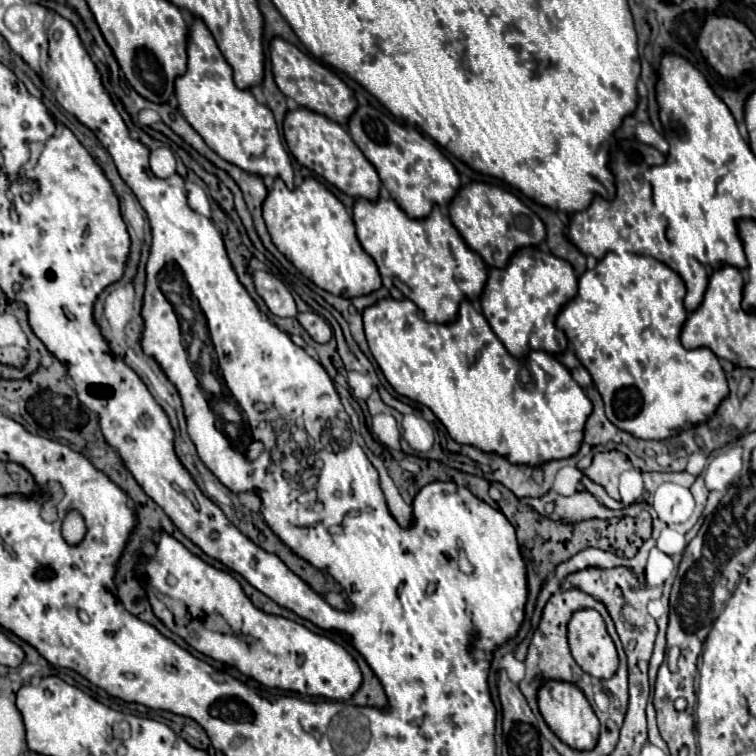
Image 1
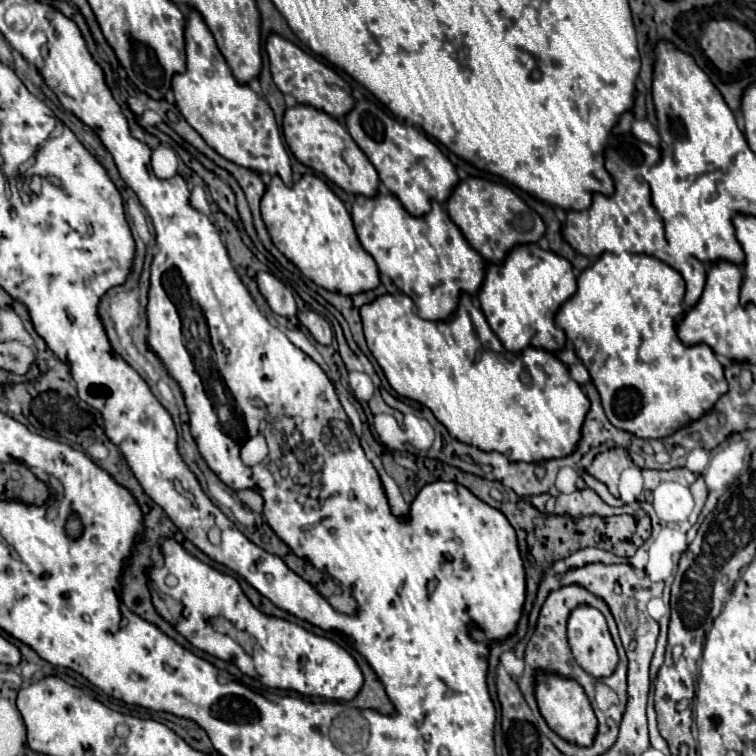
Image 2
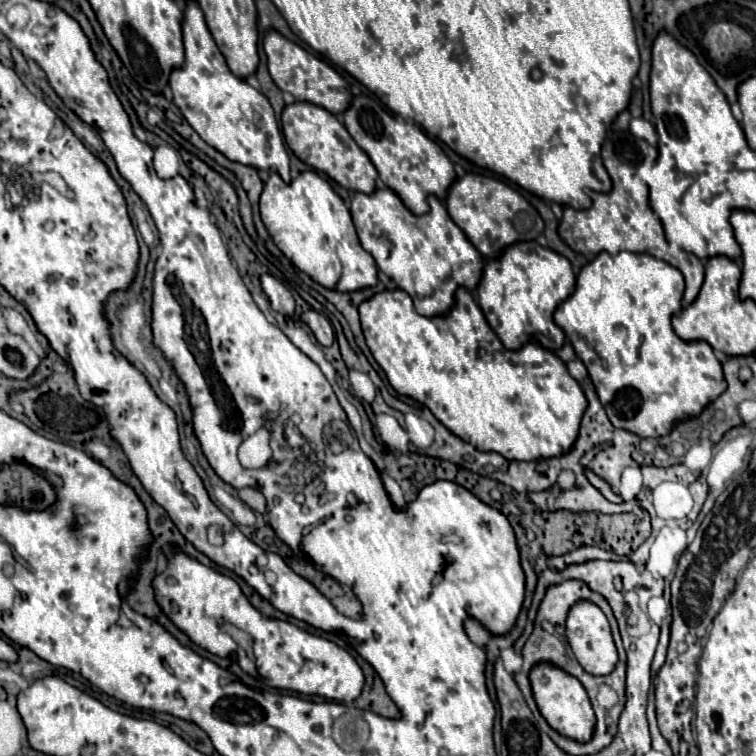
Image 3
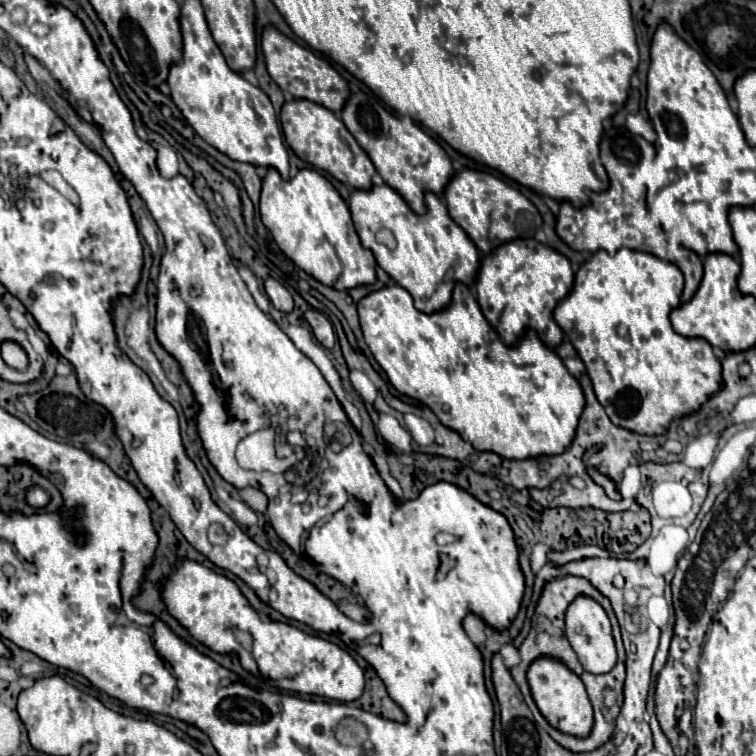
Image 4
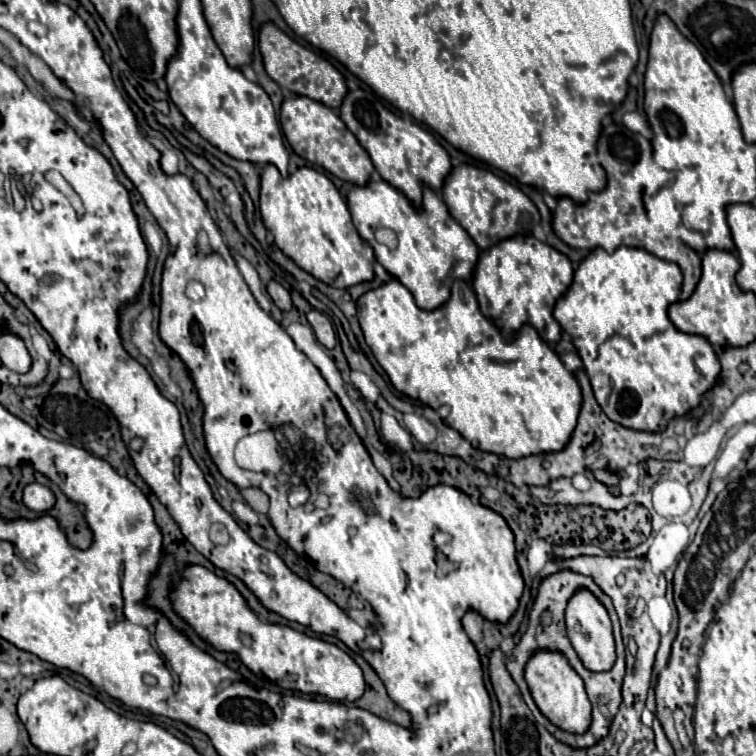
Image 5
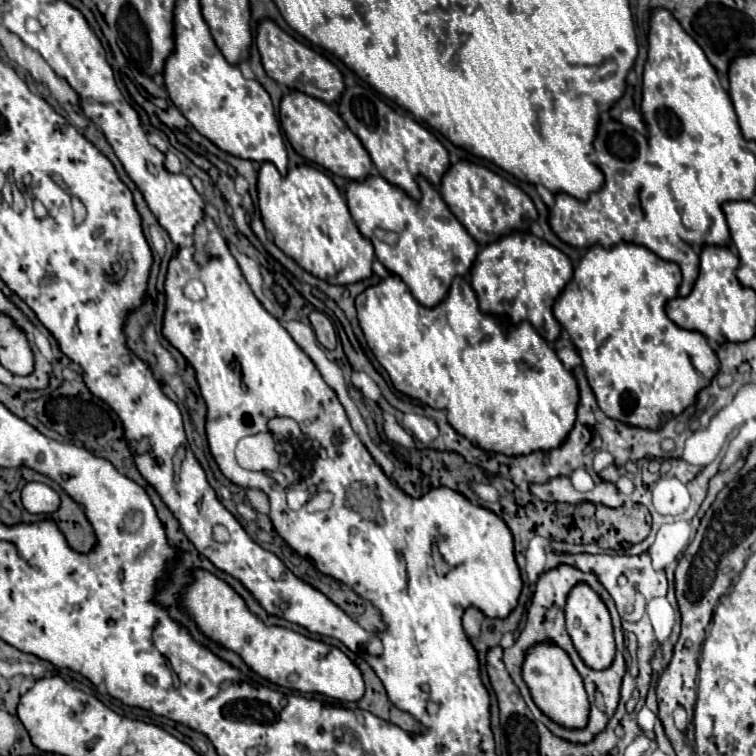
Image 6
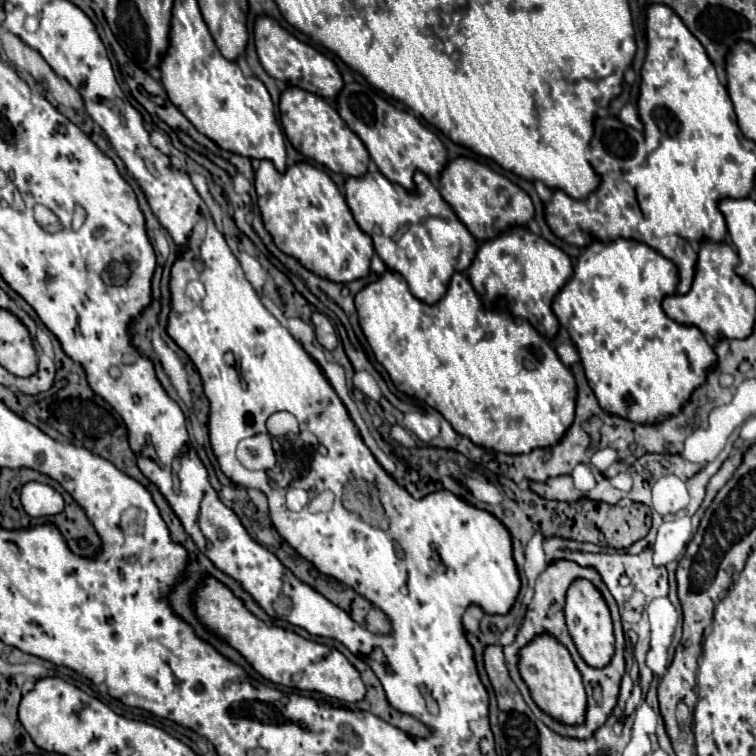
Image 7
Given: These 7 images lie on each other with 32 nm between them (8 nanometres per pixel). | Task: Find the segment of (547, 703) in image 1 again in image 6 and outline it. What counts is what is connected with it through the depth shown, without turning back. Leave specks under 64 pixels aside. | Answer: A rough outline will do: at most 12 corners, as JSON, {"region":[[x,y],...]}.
{"region":[[550,640],[524,652],[534,704],[584,728],[588,698],[568,654]]}

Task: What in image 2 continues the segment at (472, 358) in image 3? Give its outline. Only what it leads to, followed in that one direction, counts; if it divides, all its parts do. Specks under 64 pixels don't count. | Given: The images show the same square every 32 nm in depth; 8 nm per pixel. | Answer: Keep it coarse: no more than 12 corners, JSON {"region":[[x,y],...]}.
{"region":[[470,294],[360,316],[400,396],[510,462],[574,452],[590,408],[552,352],[508,352]]}

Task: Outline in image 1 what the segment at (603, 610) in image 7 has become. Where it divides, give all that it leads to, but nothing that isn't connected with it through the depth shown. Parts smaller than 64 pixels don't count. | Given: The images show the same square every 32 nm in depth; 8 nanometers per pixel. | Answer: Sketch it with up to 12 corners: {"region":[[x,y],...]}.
{"region":[[576,610],[568,644],[594,678],[618,668],[616,646],[596,610]]}

